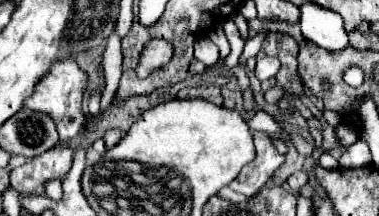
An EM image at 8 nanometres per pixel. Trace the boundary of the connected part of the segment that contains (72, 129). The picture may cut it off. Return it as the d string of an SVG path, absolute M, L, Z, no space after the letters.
M62 60L56 62L50 72L42 78L42 82L36 86L34 94L24 102L26 108L50 114L58 126L58 134L62 142L72 140L80 134L84 126L84 110L82 110L82 96L88 86L88 74L74 62L74 60Z

